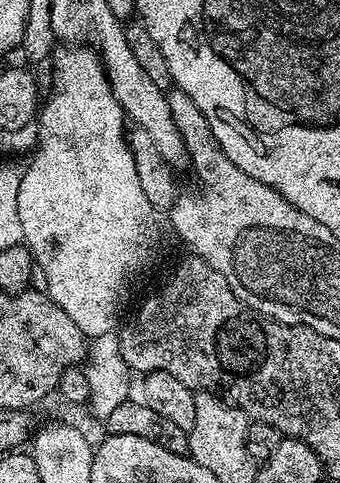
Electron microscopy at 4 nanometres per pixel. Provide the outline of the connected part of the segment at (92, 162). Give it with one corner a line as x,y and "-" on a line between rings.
60,45
55,48
54,54
51,56
53,85
47,91
46,98
38,111
40,132
36,146
28,159
32,160
29,161
28,168
23,168
20,176
18,218
22,221
23,242
31,252
35,266
46,275
49,286
46,294
60,306
62,313
66,313
66,317
70,317
70,321
74,321
74,325
78,325
78,329
82,329
82,333
86,337
95,337
117,330
118,324
121,322
120,310
124,307
124,290
131,285
132,278
151,261
152,254
156,251
156,242
160,239
160,223
156,220
158,218
156,208
150,205
150,201
146,201
146,193
142,193
142,185
138,181
138,169
134,165
134,157
129,140
126,138
126,131
124,135
126,116
122,105
118,105
118,101
114,97
112,86
104,70
103,60
95,50
90,50
92,49
86,45

